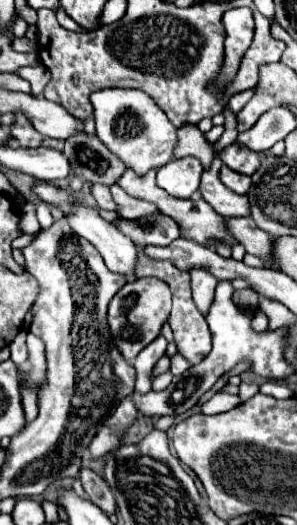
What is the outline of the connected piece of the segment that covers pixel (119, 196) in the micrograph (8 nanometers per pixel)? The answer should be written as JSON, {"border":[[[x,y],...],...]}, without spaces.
{"border":[[[119,184],[111,186],[111,194],[113,194],[113,200],[119,204],[119,214],[127,220],[141,220],[141,218],[159,214],[159,209],[153,203],[127,196]]]}

